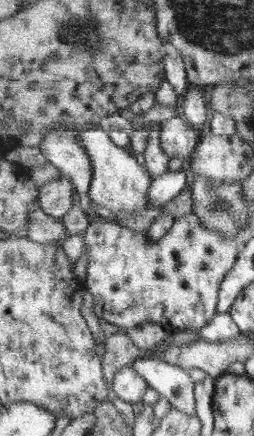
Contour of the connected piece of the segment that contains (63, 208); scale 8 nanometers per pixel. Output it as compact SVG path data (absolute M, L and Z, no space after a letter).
M61 174L59 179L54 178L39 188L39 206L46 214L52 215L60 220L66 216L74 205L78 204L74 186L68 177Z

